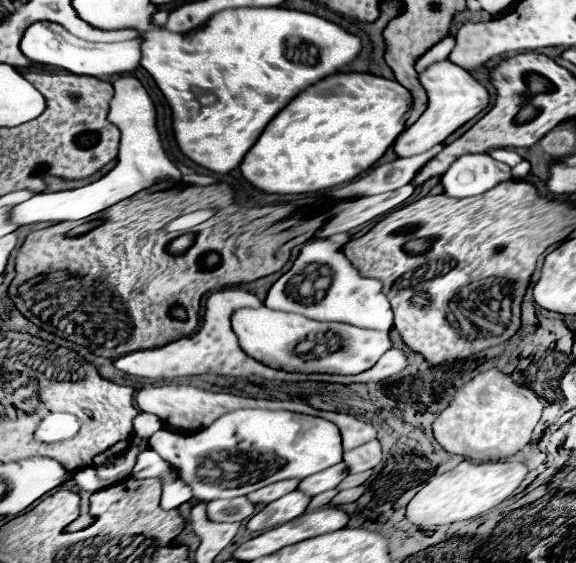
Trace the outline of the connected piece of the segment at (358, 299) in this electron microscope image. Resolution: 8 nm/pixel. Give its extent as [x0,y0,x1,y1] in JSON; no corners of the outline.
[265,238,393,330]

